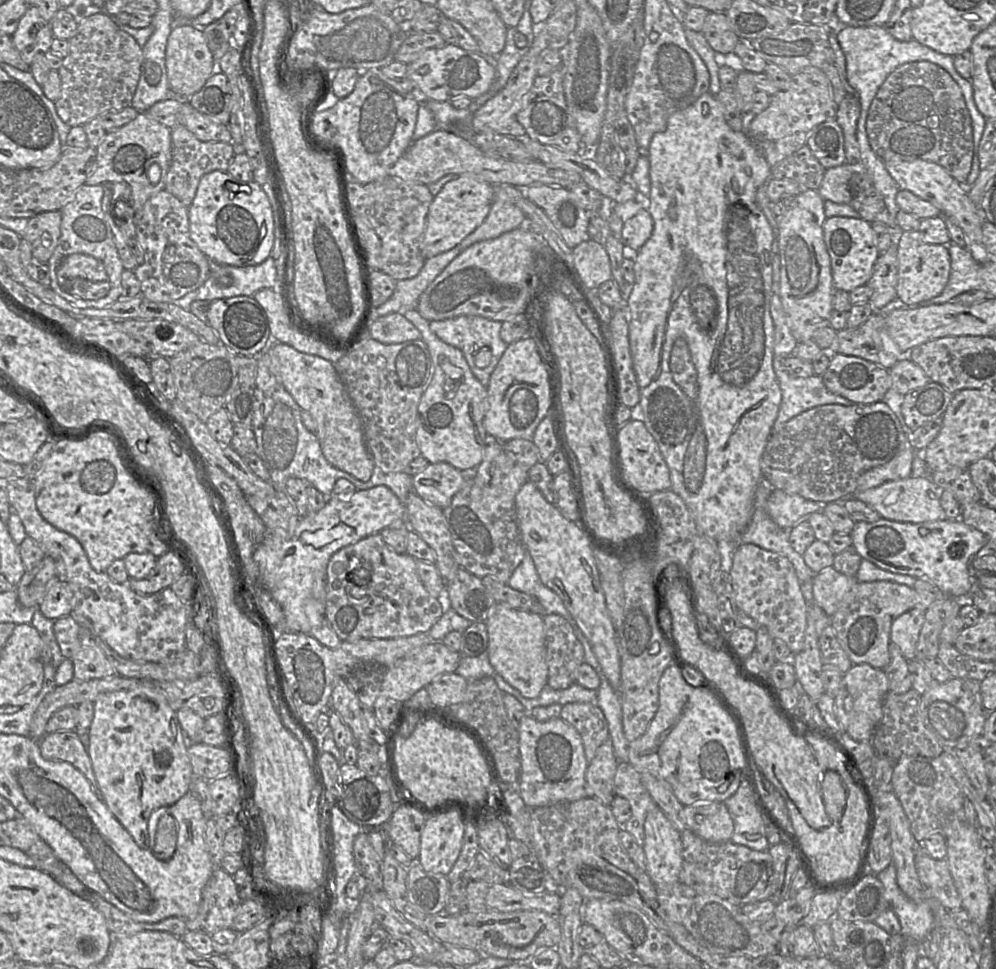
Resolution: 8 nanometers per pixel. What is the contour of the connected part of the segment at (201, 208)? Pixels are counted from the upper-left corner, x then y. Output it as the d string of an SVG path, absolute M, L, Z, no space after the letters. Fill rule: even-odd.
M213 171L204 175L199 182L195 198L188 207L190 238L200 251L211 261L233 267L254 266L271 256L276 239L280 239L281 254L286 248L286 226L282 219L283 204L272 192L273 203L256 182L240 182L226 171Z

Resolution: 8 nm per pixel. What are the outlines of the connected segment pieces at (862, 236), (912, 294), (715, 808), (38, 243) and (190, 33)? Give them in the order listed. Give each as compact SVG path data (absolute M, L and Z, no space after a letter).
M829 217L823 224L823 237L831 260L835 289L850 293L855 288L865 285L871 278L874 264L881 253L871 223L861 218Z
M920 231L902 232L898 236L897 300L903 306L918 305L938 296L948 283L951 272L949 245L929 244Z
M700 801L684 806L683 811L687 829L698 837L715 844L730 841L734 831L734 822L724 802Z
M47 211L39 213L29 219L22 236L28 241L32 253L40 262L47 263L57 246L61 225L60 211Z
M192 25L172 29L166 45L165 66L170 89L179 98L187 99L202 89L213 74L215 59L210 51L203 29Z

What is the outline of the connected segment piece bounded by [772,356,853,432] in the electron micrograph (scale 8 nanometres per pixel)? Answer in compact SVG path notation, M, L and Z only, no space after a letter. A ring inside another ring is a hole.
M774 357L773 367L779 381L782 399L772 432L777 432L793 417L817 406L839 404L851 406L853 403L830 392L823 383L822 376L796 378L787 374L782 361L785 357Z

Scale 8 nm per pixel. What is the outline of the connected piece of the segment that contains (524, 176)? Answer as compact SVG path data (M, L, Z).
M436 129L420 139L412 141L401 157L389 169L389 176L426 186L448 174L456 176L471 174L492 185L511 185L517 188L548 185L571 189L574 185L582 182L578 174L550 168L538 160L515 162L494 159L485 155L470 140L443 129Z

